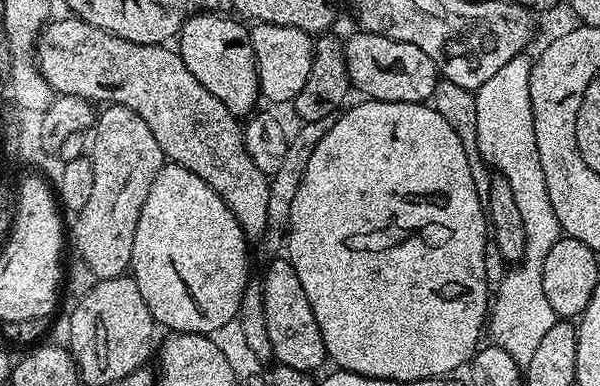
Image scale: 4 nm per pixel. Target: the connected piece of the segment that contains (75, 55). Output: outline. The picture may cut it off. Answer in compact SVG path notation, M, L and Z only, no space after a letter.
M68 17L53 20L44 27L38 38L36 64L57 94L76 95L91 103L102 101L101 103L120 105L136 111L144 123L148 124L156 143L160 143L163 158L192 171L192 175L200 175L200 179L204 179L204 183L208 183L208 187L212 187L212 191L216 191L216 195L220 195L220 199L228 203L247 242L261 242L268 223L268 177L248 153L239 118L234 117L216 95L210 94L201 86L200 81L184 65L177 50L168 45L132 43L131 40L113 36L102 28L93 27L87 21Z

